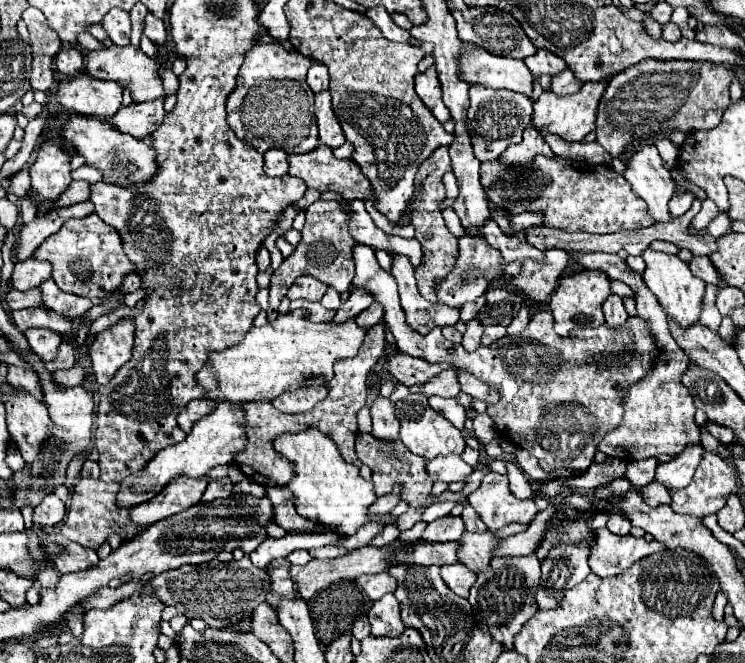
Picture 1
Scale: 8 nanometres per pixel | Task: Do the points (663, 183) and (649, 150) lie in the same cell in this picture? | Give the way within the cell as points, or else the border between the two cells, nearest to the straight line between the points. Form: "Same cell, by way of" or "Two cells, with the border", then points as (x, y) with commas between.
Same cell, by way of (662, 183), (644, 163)

